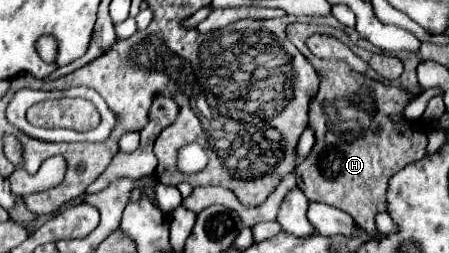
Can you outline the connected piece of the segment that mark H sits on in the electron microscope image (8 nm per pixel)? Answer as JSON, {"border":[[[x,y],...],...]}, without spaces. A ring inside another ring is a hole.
{"border":[[[288,25],[286,33],[292,45],[314,65],[320,75],[318,95],[310,103],[310,127],[316,133],[316,145],[312,153],[296,167],[298,187],[308,201],[328,203],[354,217],[354,221],[370,235],[378,235],[374,227],[374,215],[386,211],[386,187],[388,179],[426,155],[426,133],[406,129],[402,119],[390,119],[400,115],[404,105],[412,99],[410,93],[394,85],[378,83],[370,77],[350,71],[346,61],[320,59],[304,45],[314,33],[324,33],[324,25]]]}

